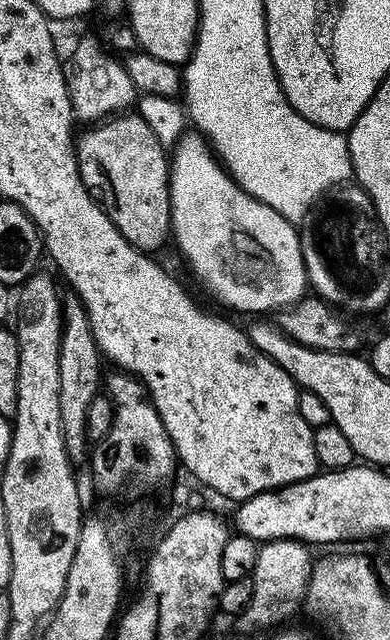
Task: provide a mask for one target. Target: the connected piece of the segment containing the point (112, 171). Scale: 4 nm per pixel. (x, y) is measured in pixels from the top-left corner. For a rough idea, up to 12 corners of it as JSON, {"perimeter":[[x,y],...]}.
{"perimeter":[[140,116],[75,146],[86,186],[153,256],[171,238],[171,162]]}

